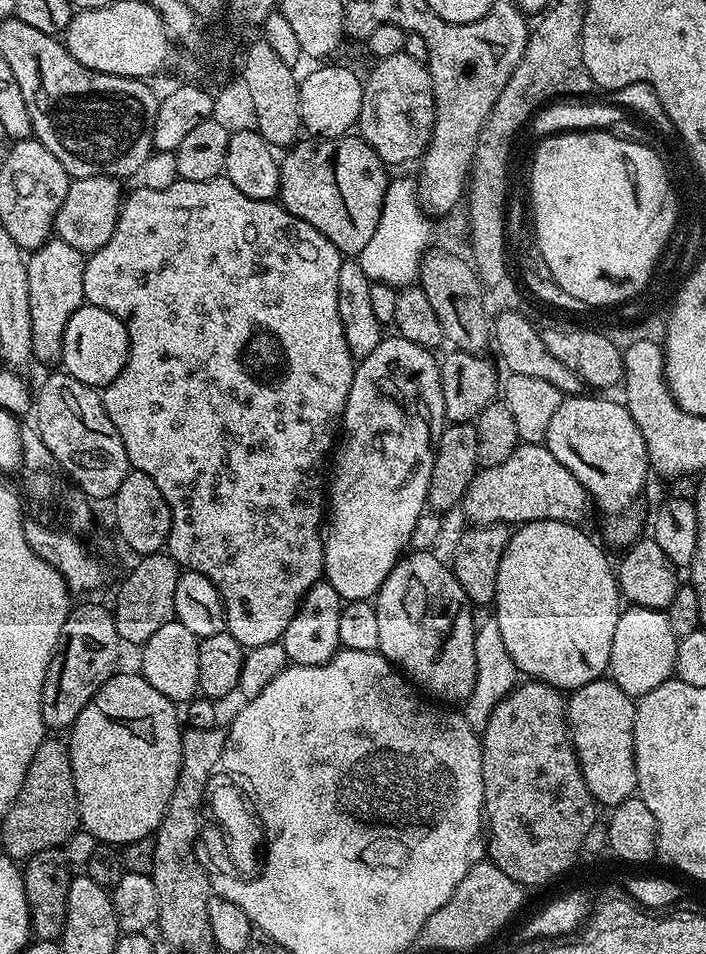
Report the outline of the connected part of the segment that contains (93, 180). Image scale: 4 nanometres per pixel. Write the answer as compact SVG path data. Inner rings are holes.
M82 176L73 179L56 214L55 239L66 242L66 246L74 246L74 250L85 254L91 254L106 246L120 213L120 184L121 181L114 176Z

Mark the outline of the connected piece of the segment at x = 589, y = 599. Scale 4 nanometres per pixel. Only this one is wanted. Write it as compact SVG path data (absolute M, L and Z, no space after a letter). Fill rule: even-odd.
M553 520L521 524L509 535L502 562L498 562L494 618L517 673L525 672L525 677L561 690L581 688L607 673L610 642L614 642L614 629L622 611L622 593L613 561L608 561L607 554L584 530Z

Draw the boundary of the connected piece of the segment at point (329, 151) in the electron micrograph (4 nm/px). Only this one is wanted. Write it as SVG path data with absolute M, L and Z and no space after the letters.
M359 134L333 140L304 138L283 153L279 203L318 230L345 257L356 258L378 230L378 218L390 183L389 169Z

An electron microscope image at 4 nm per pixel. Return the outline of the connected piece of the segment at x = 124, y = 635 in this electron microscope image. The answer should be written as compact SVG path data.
M161 550L149 556L139 557L137 564L124 576L120 589L116 592L116 608L112 617L121 641L125 645L143 646L166 622L176 619L174 610L174 589L178 586L178 578L182 571L174 557Z

